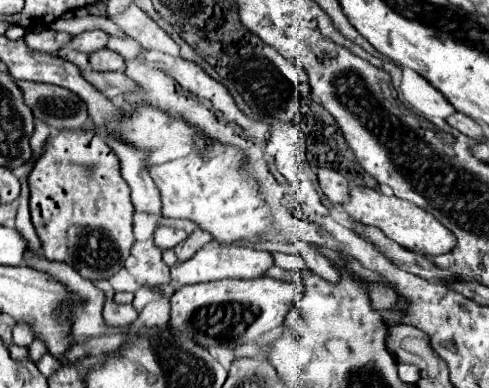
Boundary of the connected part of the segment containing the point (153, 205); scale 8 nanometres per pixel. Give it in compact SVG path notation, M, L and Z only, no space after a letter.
M106 136L106 144L116 152L122 166L122 178L128 182L132 190L132 204L138 212L146 212L152 216L162 214L160 194L152 178L148 176L148 166L144 164L146 154L136 150L134 146L122 142L120 138Z

